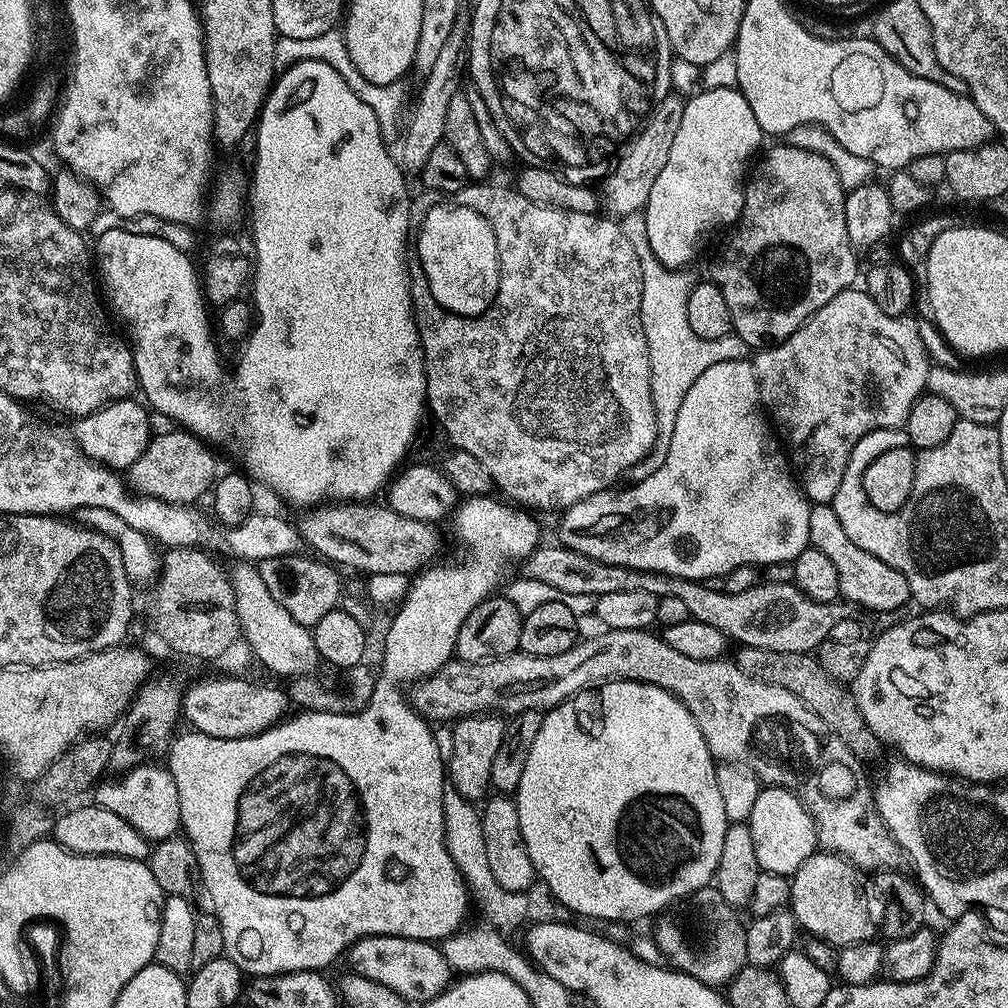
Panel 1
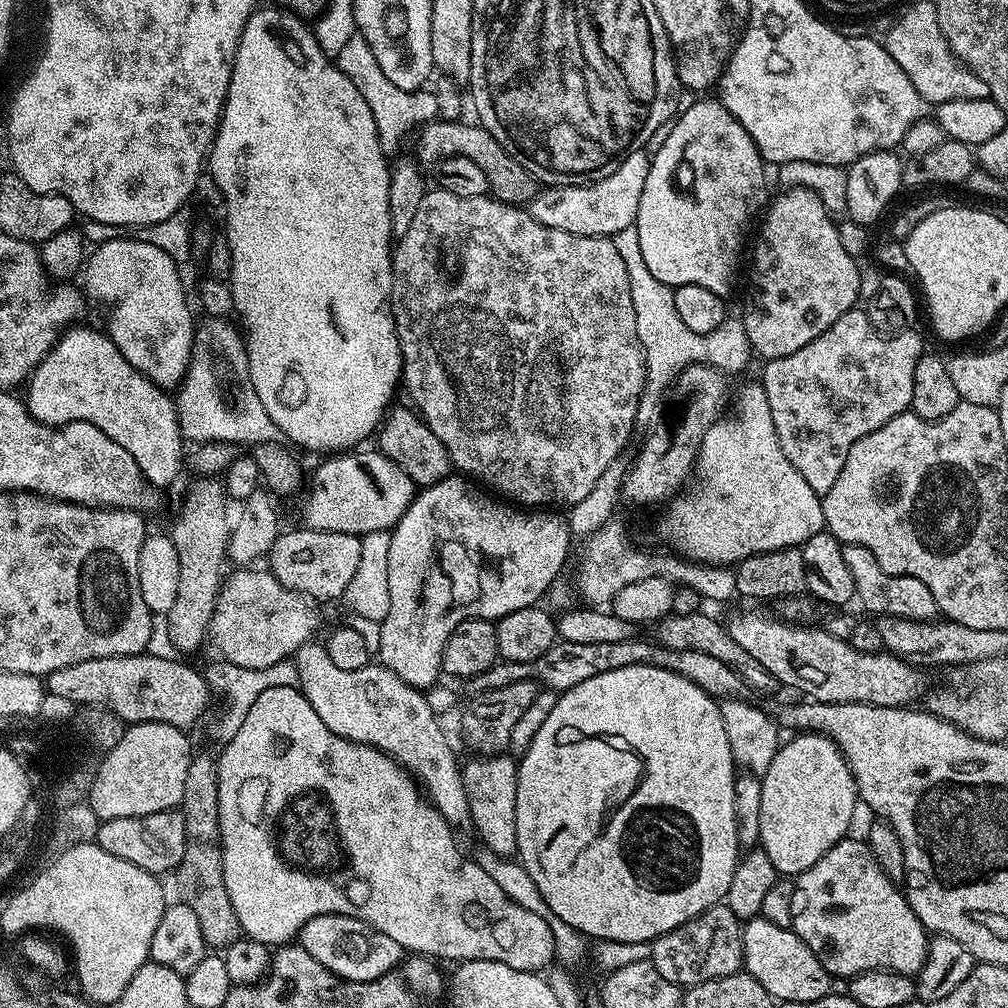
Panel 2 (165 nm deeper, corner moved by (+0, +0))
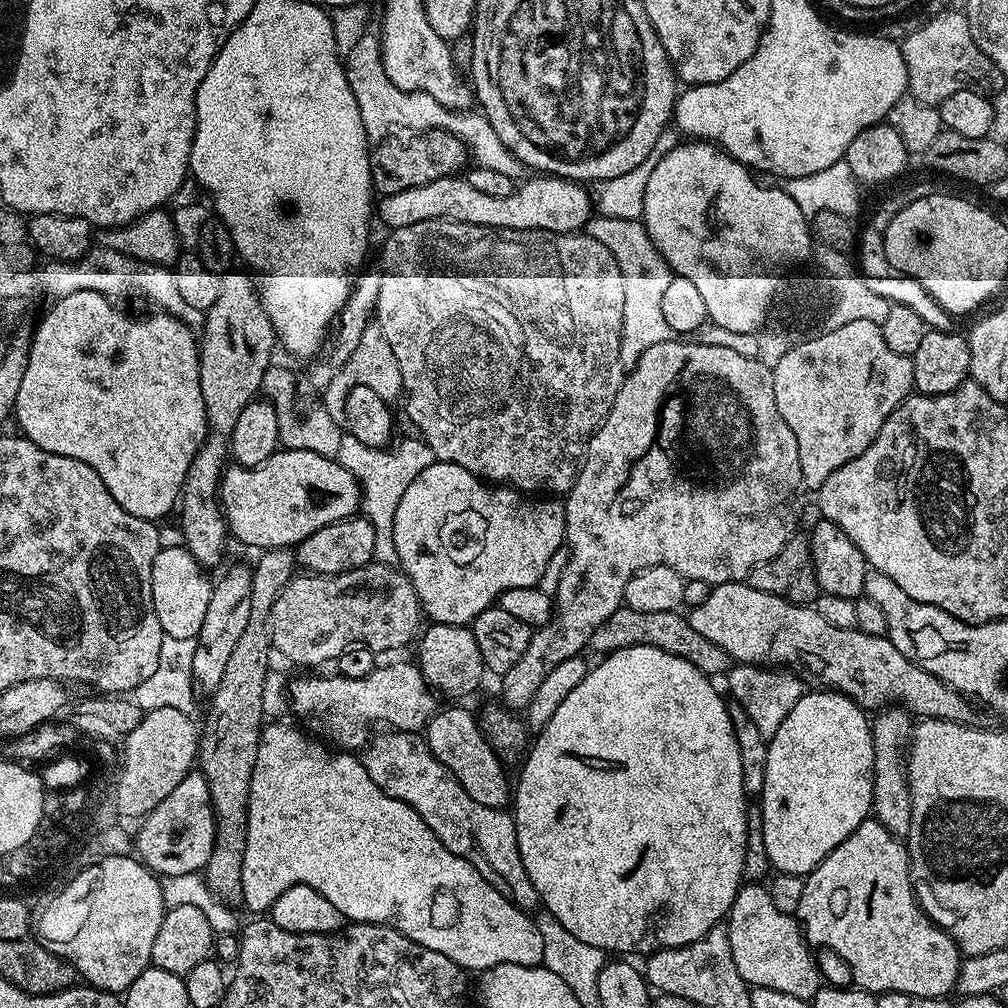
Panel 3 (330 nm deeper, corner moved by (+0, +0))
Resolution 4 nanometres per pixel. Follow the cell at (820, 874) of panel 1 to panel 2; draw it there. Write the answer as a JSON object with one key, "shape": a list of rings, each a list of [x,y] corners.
{"shape":[[[852,839],[839,840],[833,848],[826,850],[826,854],[822,854],[822,858],[818,858],[818,862],[814,862],[814,866],[795,877],[791,929],[813,952],[823,954],[824,969],[833,977],[851,978],[875,968],[889,968],[915,977],[926,962],[930,933],[908,905],[907,895],[898,887],[897,881],[891,880],[882,866],[878,866],[867,843],[863,839]]]}

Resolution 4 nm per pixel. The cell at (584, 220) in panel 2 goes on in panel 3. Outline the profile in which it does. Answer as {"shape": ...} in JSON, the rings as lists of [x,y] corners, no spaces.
{"shape":[[[540,174],[532,179],[536,180],[526,181],[521,188],[520,185],[513,187],[512,192],[506,198],[494,198],[491,194],[478,194],[478,190],[474,190],[474,186],[470,186],[470,182],[463,175],[438,178],[434,182],[426,182],[417,188],[407,188],[393,196],[383,197],[378,204],[378,220],[389,230],[402,226],[414,226],[414,222],[423,220],[453,220],[487,228],[513,228],[514,230],[538,230],[540,228],[544,232],[579,233],[585,227],[589,217],[593,215],[593,201],[589,198],[588,201],[576,189],[579,187],[573,181],[547,174]]]}

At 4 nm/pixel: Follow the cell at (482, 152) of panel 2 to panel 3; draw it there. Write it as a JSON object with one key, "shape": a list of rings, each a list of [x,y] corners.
{"shape":[[[417,131],[408,136],[409,140],[403,140],[400,136],[403,135],[386,135],[370,152],[372,186],[381,197],[393,196],[402,190],[417,188],[438,178],[455,176],[469,163],[469,148],[452,133]]]}

